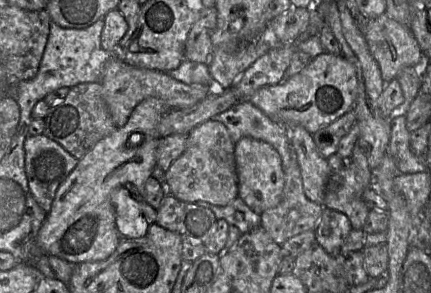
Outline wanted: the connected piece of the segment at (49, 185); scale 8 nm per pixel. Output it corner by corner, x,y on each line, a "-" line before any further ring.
44,134
28,136
24,142
24,152
25,172
30,192
37,204
48,214
51,211
57,189
76,167
78,160

